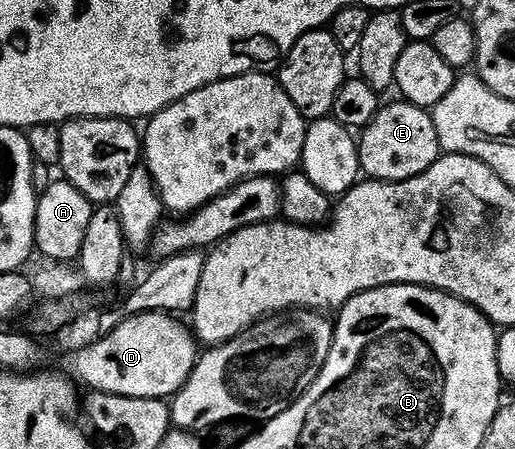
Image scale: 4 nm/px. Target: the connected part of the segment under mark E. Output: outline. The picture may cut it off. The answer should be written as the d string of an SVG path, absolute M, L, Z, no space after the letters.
M394 100L388 104L380 105L379 110L369 120L369 124L362 127L358 135L359 168L368 179L381 182L396 182L417 176L429 168L440 156L439 141L437 140L437 128L433 124L430 113L424 107L414 106L412 102Z

